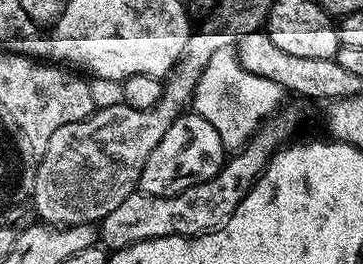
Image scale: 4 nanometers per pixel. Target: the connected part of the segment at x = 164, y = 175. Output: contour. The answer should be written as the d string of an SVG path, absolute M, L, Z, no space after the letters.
M187 111L172 123L165 135L161 135L161 143L157 143L149 159L145 159L138 192L147 193L150 197L176 197L197 183L216 177L224 164L225 150L221 135L217 135L217 130L201 119L201 115Z

